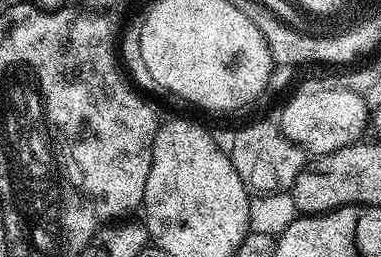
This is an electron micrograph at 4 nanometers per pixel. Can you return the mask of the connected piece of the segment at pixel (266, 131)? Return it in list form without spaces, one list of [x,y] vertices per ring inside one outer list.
[[[277,121],[250,122],[242,126],[234,134],[228,145],[228,153],[232,160],[232,168],[236,168],[236,176],[246,185],[246,189],[255,195],[280,193],[289,191],[290,186],[300,176],[300,172],[308,164],[307,151],[288,140],[282,134]]]

